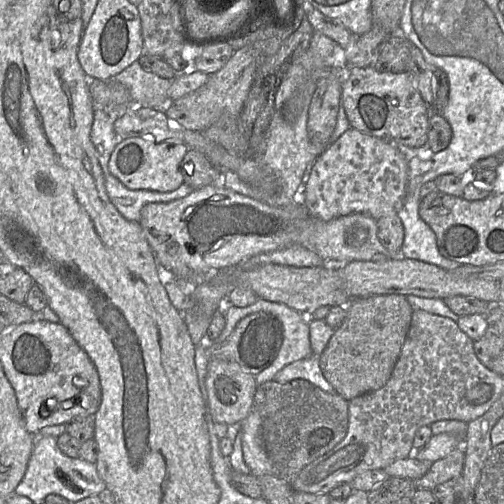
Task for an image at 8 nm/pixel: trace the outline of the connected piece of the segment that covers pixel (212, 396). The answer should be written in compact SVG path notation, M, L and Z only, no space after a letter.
M212 359L207 367L205 379L207 407L213 422L240 425L250 413L258 387L255 376L245 372L237 363Z

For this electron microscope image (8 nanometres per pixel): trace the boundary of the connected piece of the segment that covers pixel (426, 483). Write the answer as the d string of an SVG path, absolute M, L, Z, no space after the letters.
M458 447L448 456L431 464L427 474L416 480L416 490L432 492L438 485L462 476L464 463L465 451L463 447Z

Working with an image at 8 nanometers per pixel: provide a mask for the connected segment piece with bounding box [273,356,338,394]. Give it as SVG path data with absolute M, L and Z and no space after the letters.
M309 356L288 364L275 375L273 381L283 385L292 380L302 379L326 393L338 394L324 377L319 365L319 359L320 357Z

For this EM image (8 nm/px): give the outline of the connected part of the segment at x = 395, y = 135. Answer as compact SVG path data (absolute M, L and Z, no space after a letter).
M373 66L350 69L342 84L342 107L351 127L365 134L409 148L428 146L428 104L409 72L380 72Z

